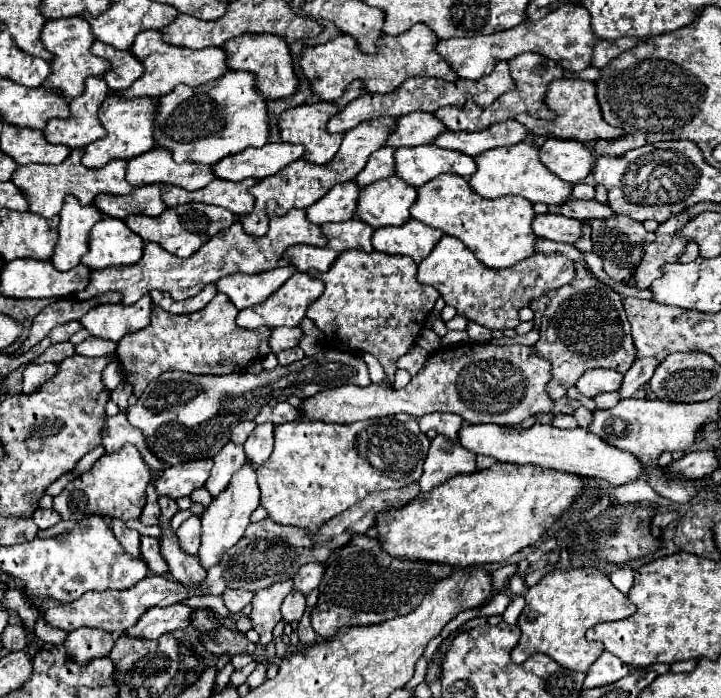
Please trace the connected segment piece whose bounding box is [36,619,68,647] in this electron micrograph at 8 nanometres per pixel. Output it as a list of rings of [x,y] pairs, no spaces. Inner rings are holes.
[[[42,619],[36,621],[36,635],[38,635],[42,641],[46,641],[46,643],[50,643],[50,645],[56,645],[56,647],[62,645],[62,643],[66,641],[66,637],[68,637],[66,631],[48,627],[46,623],[42,623]]]

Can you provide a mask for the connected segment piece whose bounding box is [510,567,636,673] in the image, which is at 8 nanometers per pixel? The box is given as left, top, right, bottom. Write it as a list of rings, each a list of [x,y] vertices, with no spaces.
[[[582,567],[582,569],[570,569],[570,571],[552,571],[548,573],[544,579],[540,579],[540,583],[536,583],[534,587],[530,587],[526,591],[526,605],[524,611],[518,617],[518,627],[522,629],[522,637],[518,641],[518,645],[512,649],[510,657],[514,663],[524,663],[528,657],[532,657],[534,653],[546,653],[550,655],[556,663],[560,663],[566,669],[572,671],[588,671],[588,667],[600,657],[600,653],[604,651],[602,643],[598,641],[588,641],[584,635],[590,627],[594,627],[596,623],[604,623],[604,621],[618,621],[618,619],[626,619],[630,617],[636,607],[634,603],[620,593],[608,575],[604,575],[602,571],[594,569],[594,567]]]

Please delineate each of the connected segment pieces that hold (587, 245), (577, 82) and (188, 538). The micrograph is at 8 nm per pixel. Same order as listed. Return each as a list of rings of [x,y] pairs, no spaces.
[[[584,221],[582,239],[578,239],[574,245],[576,245],[578,249],[582,249],[584,253],[592,253],[592,239],[590,239],[590,225],[588,225],[588,221]]]
[[[574,77],[554,79],[548,87],[548,93],[546,93],[546,105],[558,113],[556,119],[544,121],[544,119],[534,119],[530,115],[518,115],[516,119],[522,125],[526,125],[526,129],[534,135],[576,139],[582,143],[590,143],[590,141],[598,141],[598,139],[618,139],[622,135],[622,131],[618,131],[618,127],[610,127],[602,119],[602,111],[598,107],[598,99],[594,95],[594,83],[592,81],[582,81],[582,79],[574,79]]]
[[[194,515],[194,517],[188,517],[180,529],[178,529],[178,541],[180,541],[180,549],[190,553],[190,555],[196,555],[198,547],[200,547],[200,517]]]

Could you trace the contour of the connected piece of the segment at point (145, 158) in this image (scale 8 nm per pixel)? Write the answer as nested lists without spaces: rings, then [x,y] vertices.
[[[154,147],[128,161],[126,179],[136,187],[148,183],[180,185],[188,191],[206,187],[214,179],[210,167],[198,167],[198,163],[174,163],[166,147]]]

